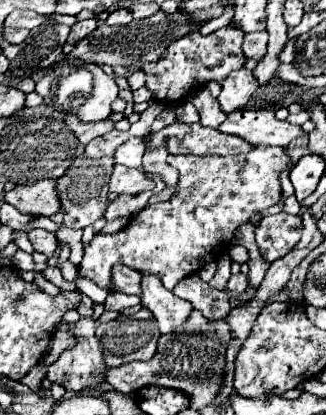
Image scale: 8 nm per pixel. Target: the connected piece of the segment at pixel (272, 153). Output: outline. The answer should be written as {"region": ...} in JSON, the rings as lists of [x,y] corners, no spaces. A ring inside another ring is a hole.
{"region":[[[256,145],[246,155],[224,157],[169,154],[167,162],[179,171],[176,195],[168,203],[148,205],[118,233],[94,235],[84,247],[80,275],[110,291],[110,269],[122,263],[140,273],[154,273],[166,289],[174,289],[182,277],[200,271],[206,263],[224,255],[234,241],[234,231],[248,223],[254,213],[278,203],[282,193],[278,175],[284,167],[292,165],[282,147],[268,145]]]}

